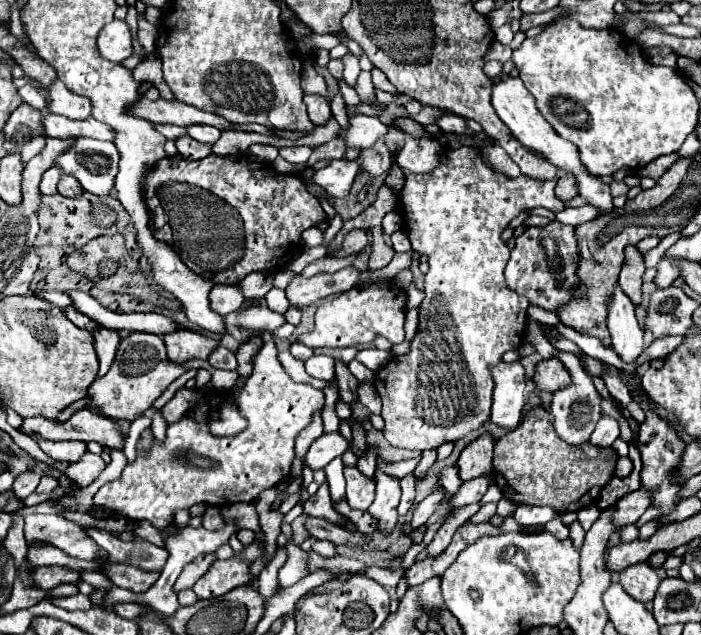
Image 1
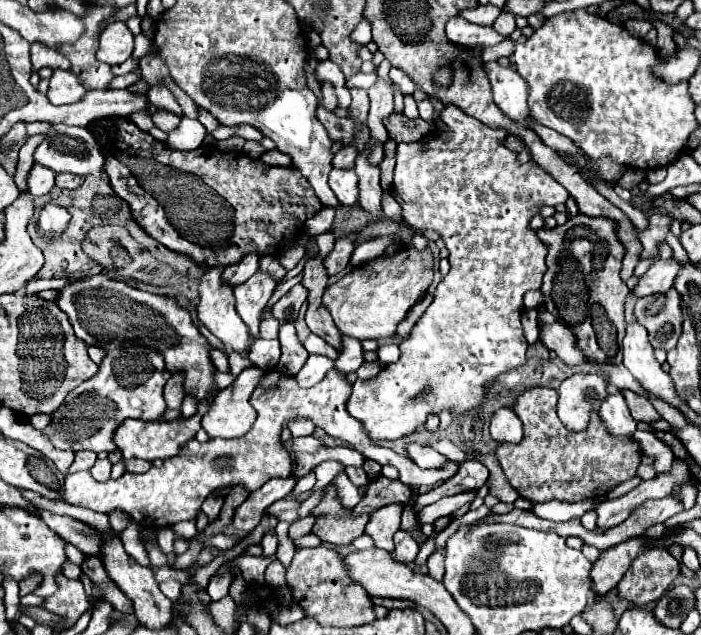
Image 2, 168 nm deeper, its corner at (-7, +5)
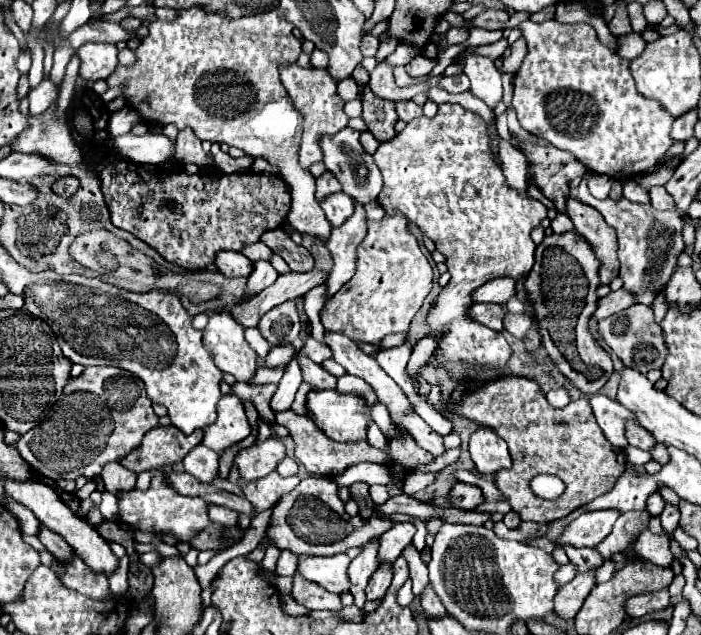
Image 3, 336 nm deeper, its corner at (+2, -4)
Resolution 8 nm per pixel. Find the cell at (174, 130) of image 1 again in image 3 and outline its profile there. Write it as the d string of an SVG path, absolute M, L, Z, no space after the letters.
M126 106L110 115L107 129L112 137L117 137L129 133L141 121L142 118L138 112L134 111L132 107Z

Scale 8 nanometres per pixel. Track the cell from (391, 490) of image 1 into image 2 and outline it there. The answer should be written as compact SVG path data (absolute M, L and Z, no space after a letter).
M388 505L372 513L370 523L366 525L366 535L372 537L374 547L392 553L394 549L392 537L400 529L400 513L402 513L402 505Z

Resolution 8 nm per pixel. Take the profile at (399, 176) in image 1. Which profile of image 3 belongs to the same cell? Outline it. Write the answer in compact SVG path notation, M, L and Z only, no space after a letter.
M367 85L362 96L363 120L367 122L369 132L379 140L379 142L389 142L397 136L395 132L395 122L397 112L395 112L395 103L377 98Z

